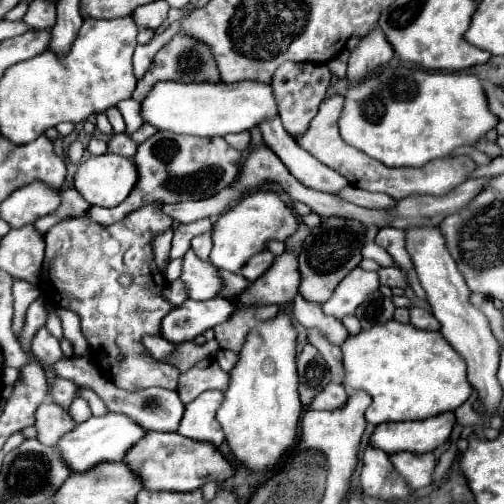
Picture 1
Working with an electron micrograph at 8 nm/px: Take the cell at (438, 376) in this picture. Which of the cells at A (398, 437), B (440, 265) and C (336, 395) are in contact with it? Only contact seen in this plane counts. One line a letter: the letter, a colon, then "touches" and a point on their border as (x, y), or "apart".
A: touches (414, 420)
B: touches (459, 355)
C: touches (343, 387)

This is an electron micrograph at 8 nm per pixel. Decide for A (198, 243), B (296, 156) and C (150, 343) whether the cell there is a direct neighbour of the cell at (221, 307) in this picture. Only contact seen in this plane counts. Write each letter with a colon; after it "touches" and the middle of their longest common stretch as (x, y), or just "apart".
A: apart
B: apart
C: touches (168, 340)

